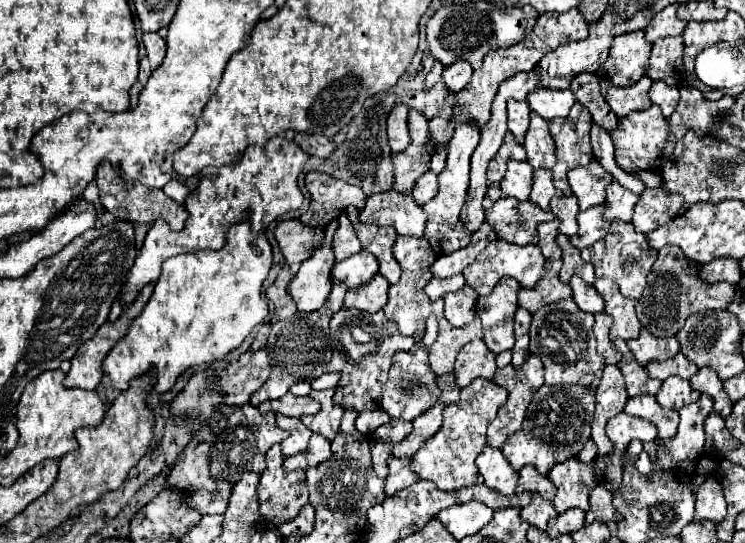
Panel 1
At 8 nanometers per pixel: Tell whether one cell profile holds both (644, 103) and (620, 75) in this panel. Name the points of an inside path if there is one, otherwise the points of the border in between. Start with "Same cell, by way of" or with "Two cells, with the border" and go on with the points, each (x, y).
Two cells, with the border (606, 100), (608, 91), (610, 89), (613, 89), (614, 87), (629, 87), (630, 85), (635, 85), (642, 77), (644, 77), (644, 75), (646, 75)

